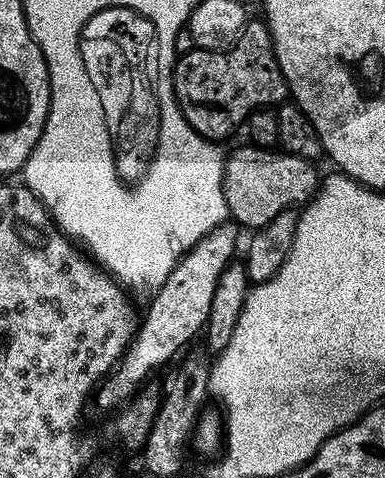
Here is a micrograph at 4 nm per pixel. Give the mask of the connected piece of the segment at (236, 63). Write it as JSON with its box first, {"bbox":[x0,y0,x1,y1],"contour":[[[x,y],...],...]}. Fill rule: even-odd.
{"bbox":[172,18,289,142],"contour":[[[252,18],[249,19],[248,23],[244,27],[244,31],[237,38],[235,44],[231,48],[227,48],[224,51],[212,51],[210,49],[202,49],[195,47],[191,52],[188,52],[184,55],[181,55],[177,59],[173,69],[172,69],[172,93],[176,96],[176,105],[179,106],[181,114],[186,118],[186,122],[193,130],[200,136],[204,137],[206,140],[213,142],[223,141],[223,136],[228,136],[236,127],[243,125],[245,121],[249,119],[249,116],[252,112],[256,112],[260,109],[267,109],[269,106],[276,106],[276,103],[279,102],[283,96],[287,97],[289,95],[288,84],[284,80],[284,75],[282,70],[278,66],[276,61],[276,51],[272,45],[272,35],[268,32],[268,25],[263,19]]]}

